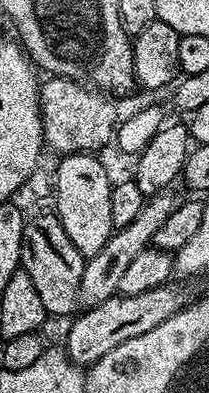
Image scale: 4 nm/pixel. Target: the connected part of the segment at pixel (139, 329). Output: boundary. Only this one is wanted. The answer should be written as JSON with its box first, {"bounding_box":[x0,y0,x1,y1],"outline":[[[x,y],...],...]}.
{"bounding_box":[64,285,184,368],"outline":[[[170,285],[157,287],[148,293],[113,295],[100,305],[85,308],[81,312],[83,315],[67,329],[66,343],[64,342],[66,356],[79,367],[89,368],[90,364],[100,361],[100,357],[104,357],[108,349],[116,349],[116,345],[132,337],[140,337],[140,333],[148,333],[148,329],[156,329],[156,325],[168,321],[168,317],[183,310],[183,307],[184,303],[178,300],[177,293]]]}

